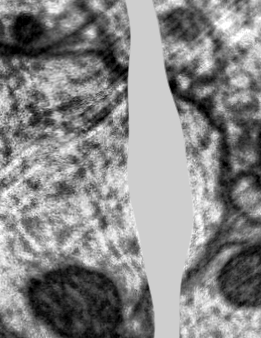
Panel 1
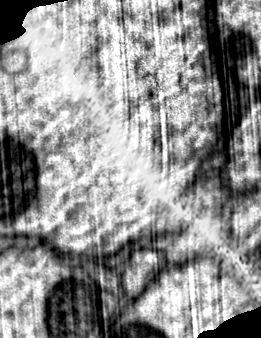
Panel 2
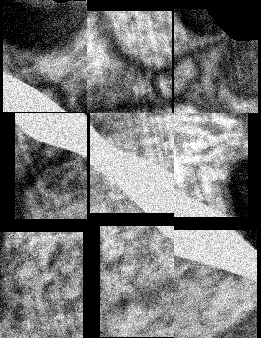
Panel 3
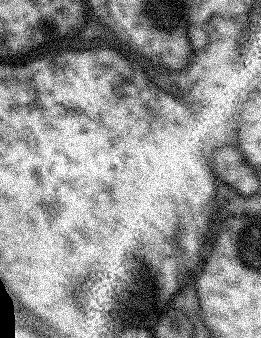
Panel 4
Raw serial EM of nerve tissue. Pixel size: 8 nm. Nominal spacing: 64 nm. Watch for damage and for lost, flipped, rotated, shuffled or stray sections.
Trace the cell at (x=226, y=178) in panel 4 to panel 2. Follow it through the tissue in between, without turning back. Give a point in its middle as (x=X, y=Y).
(x=144, y=265)

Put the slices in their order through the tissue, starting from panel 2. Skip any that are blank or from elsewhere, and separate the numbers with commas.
2, 1, 3, 4

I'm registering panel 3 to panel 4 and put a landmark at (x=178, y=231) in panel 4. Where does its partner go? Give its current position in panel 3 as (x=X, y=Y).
(x=216, y=130)

